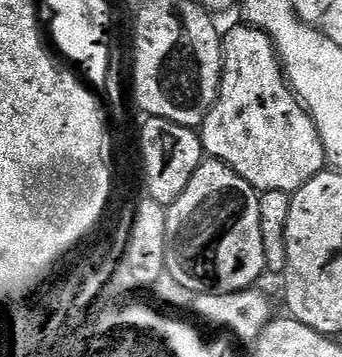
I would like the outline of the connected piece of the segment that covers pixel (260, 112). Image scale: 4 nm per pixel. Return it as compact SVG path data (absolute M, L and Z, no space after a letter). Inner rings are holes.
M237 23L237 28L225 31L224 69L220 79L220 89L212 109L206 114L198 131L205 153L213 160L221 160L230 170L234 170L257 192L282 190L289 194L297 192L310 178L325 171L324 147L316 124L307 108L300 103L300 97L288 86L288 78L280 66L280 58L272 40L262 30L251 24Z

